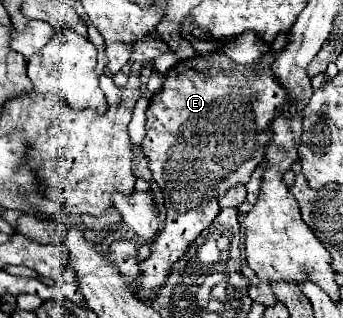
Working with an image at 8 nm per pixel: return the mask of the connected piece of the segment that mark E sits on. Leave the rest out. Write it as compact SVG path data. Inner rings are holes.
M223 53L195 55L193 59L175 65L167 73L163 89L151 99L145 123L147 135L141 147L143 155L149 161L149 171L161 187L167 209L167 221L165 229L157 235L157 243L153 243L151 247L151 257L139 265L141 283L137 283L133 293L141 301L151 301L157 297L159 289L165 285L169 273L173 271L173 265L185 257L189 245L219 215L217 199L225 195L225 191L229 191L231 187L247 183L255 167L263 161L263 151L269 143L271 133L269 123L277 115L281 115L281 109L285 105L285 91L277 83L277 79L273 79L273 59L273 53L265 53L255 65L237 65Z

